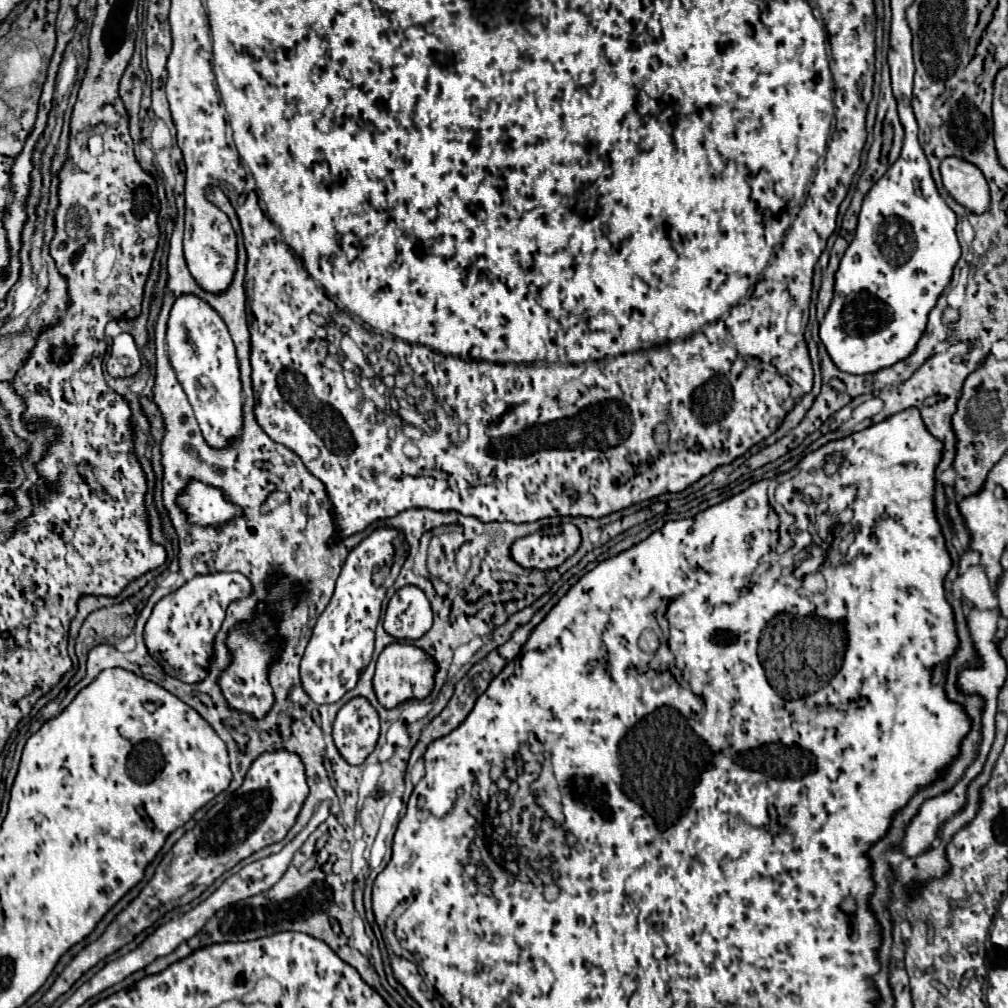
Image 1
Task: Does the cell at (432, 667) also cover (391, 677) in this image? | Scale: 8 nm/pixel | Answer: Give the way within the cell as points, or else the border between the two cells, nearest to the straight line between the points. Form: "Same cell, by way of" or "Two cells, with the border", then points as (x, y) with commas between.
Same cell, by way of (394, 674)

